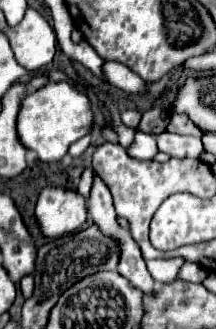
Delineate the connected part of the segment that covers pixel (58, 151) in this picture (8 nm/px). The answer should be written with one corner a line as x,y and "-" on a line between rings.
48,82
40,90
22,100
18,112
18,140
24,148
34,150
42,162
58,162
68,152
70,144
92,130
92,110
86,94
76,92
66,82

